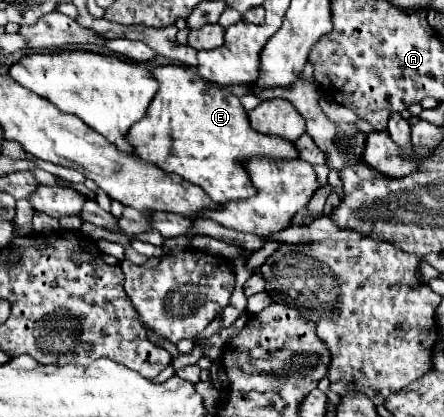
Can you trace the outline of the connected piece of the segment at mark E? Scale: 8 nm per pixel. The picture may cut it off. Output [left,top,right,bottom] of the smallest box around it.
[127,65,299,203]

